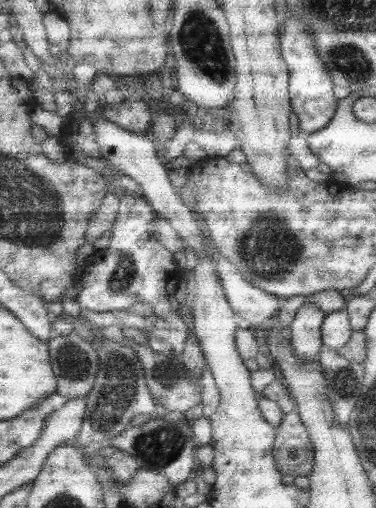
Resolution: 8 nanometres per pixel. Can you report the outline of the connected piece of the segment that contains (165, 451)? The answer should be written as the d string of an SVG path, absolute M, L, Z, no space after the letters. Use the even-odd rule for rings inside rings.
M152 417L148 423L144 423L140 427L130 427L120 437L112 439L112 445L118 451L126 451L126 453L134 455L142 469L160 473L168 479L168 483L178 485L178 487L186 481L190 471L194 469L196 447L192 443L192 429L190 429L190 423L188 423L188 417L182 419L182 421L176 421L176 423L166 423L162 419Z

